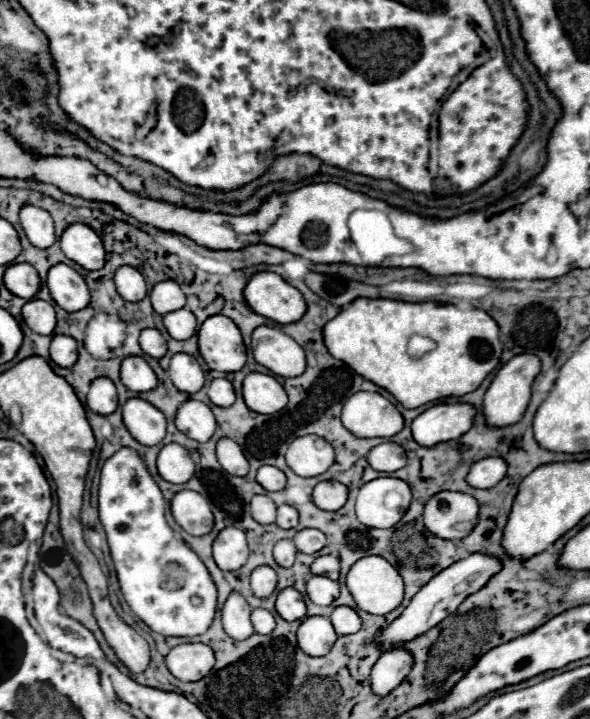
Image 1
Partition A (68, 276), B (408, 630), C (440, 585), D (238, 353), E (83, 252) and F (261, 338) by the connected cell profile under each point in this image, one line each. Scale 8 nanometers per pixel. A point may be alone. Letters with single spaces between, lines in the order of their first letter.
A
B C
D
E
F

